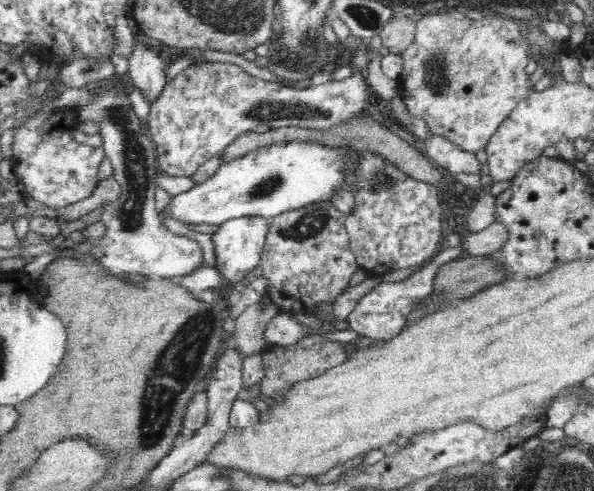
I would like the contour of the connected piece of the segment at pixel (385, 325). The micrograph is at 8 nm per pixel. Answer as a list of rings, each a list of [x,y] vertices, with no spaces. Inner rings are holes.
[[[449,247],[439,252],[430,262],[421,266],[413,274],[399,282],[379,283],[371,292],[364,295],[353,312],[347,316],[347,330],[353,330],[358,336],[369,336],[376,342],[391,340],[397,334],[401,334],[407,315],[411,312],[411,306],[420,296],[425,297],[434,292],[434,278],[438,268],[446,262],[464,258],[461,255],[462,247]]]

